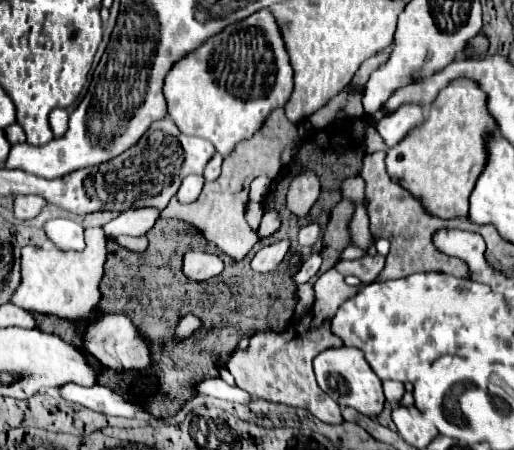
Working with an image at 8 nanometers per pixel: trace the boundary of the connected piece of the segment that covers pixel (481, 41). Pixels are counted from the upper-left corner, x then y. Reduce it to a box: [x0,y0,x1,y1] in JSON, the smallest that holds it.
[464,35,488,57]

